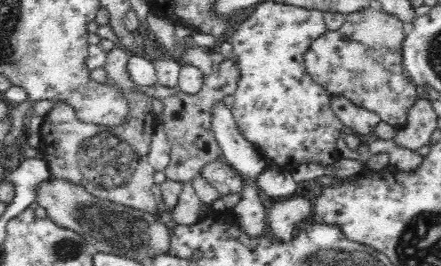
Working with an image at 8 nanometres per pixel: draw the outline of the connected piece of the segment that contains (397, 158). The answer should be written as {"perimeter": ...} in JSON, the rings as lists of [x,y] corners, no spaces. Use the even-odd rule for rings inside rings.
{"perimeter":[[[369,138],[369,153],[387,154],[387,163],[400,171],[412,171],[422,163],[423,156],[414,150],[402,148],[394,139]]]}

